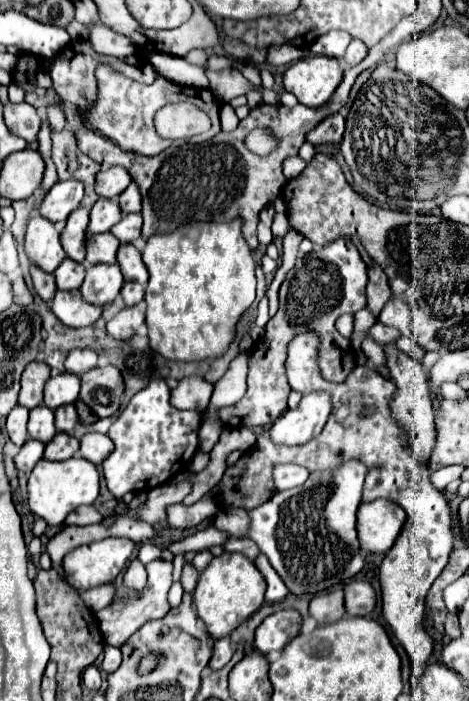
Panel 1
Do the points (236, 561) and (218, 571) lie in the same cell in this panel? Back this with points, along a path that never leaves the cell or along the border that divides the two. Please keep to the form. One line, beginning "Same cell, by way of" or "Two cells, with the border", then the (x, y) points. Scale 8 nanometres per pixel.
Same cell, by way of (227, 568)

